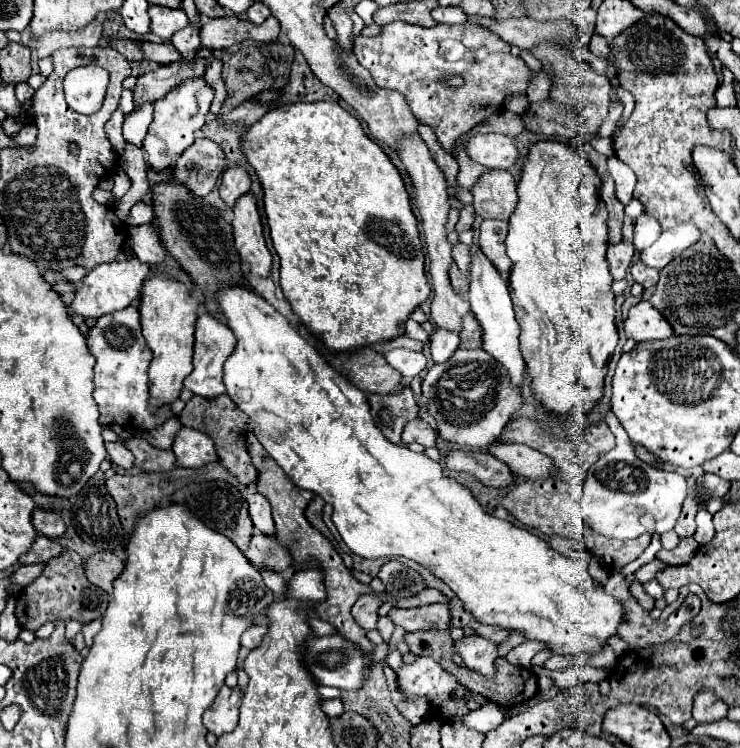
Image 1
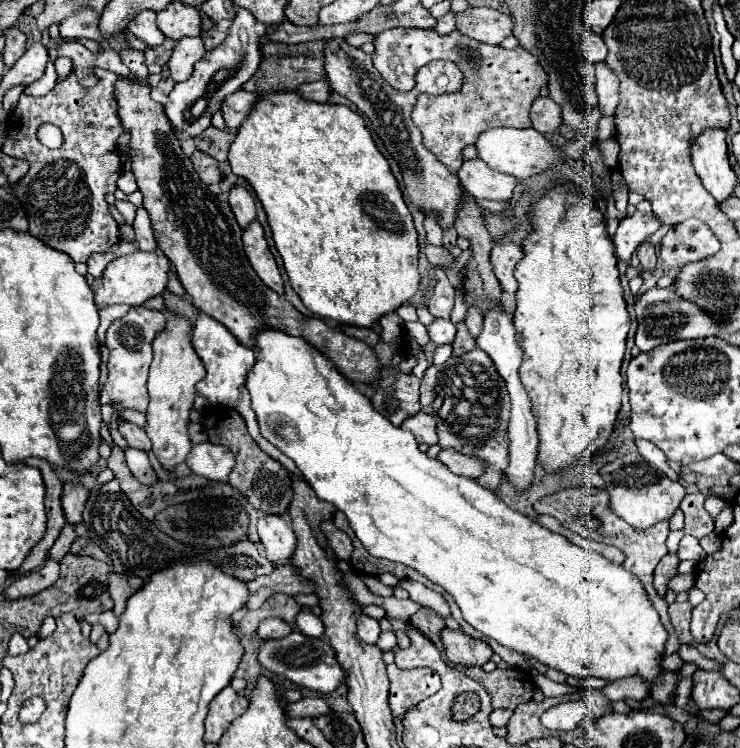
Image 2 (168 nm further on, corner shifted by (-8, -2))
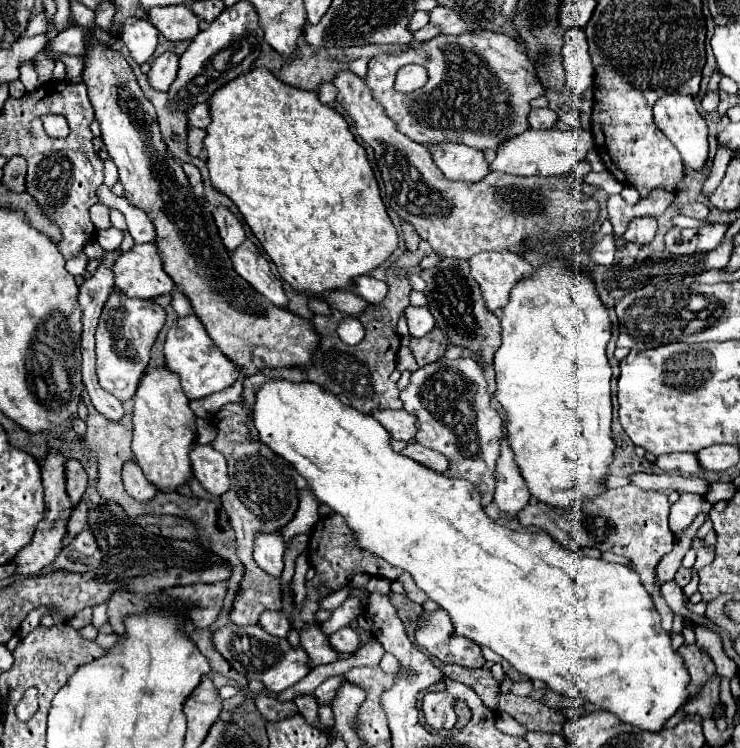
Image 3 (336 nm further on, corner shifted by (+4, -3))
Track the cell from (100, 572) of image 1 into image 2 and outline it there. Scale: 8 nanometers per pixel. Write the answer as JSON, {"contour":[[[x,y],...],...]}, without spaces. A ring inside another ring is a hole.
{"contour":[[[110,575],[110,595],[114,599],[114,615],[120,617],[124,613],[126,601],[130,595],[140,591],[144,581],[140,577],[126,577],[126,575]]]}

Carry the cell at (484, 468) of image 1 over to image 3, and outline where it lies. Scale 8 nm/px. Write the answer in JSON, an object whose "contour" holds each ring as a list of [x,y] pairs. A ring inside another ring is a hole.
{"contour":[[[418,442],[408,444],[400,454],[408,456],[408,458],[412,458],[412,460],[416,460],[416,462],[420,462],[420,464],[436,470],[436,472],[446,472],[448,470],[448,460],[446,460],[444,454],[440,454],[436,450],[430,450],[426,446],[418,444]]]}

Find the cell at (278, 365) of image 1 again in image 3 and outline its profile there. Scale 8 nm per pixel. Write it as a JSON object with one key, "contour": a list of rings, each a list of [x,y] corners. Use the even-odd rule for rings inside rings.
{"contour":[[[268,380],[264,382],[258,392],[256,392],[256,402],[254,402],[254,426],[260,432],[262,444],[266,444],[274,454],[286,458],[298,474],[308,482],[310,492],[316,496],[318,502],[324,502],[330,506],[336,514],[344,516],[348,528],[352,530],[352,536],[356,540],[356,546],[366,552],[374,552],[374,556],[382,556],[382,560],[390,562],[396,568],[402,568],[408,572],[416,586],[428,594],[430,600],[434,600],[442,610],[448,612],[456,634],[474,640],[478,646],[488,646],[496,654],[500,654],[504,660],[508,660],[520,674],[526,674],[530,680],[544,680],[550,690],[568,694],[572,698],[582,698],[588,700],[596,706],[602,706],[608,712],[614,712],[622,722],[638,726],[642,730],[658,732],[662,724],[676,714],[680,706],[690,698],[688,696],[688,670],[684,668],[684,660],[678,652],[672,650],[670,646],[670,636],[660,628],[660,616],[652,604],[650,594],[644,590],[644,586],[638,580],[638,574],[622,564],[610,564],[600,558],[588,558],[584,554],[570,552],[568,548],[556,544],[548,534],[530,534],[530,532],[518,532],[508,526],[502,526],[494,520],[490,520],[480,504],[480,494],[474,488],[472,482],[460,480],[460,478],[448,478],[444,474],[438,474],[416,460],[398,454],[392,450],[392,436],[390,432],[380,426],[372,416],[366,416],[362,412],[356,412],[352,406],[342,404],[332,392],[324,392],[318,384],[312,382],[290,382],[290,380]]]}

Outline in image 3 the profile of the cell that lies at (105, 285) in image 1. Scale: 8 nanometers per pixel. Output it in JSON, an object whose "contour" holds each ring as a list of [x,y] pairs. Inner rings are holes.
{"contour":[[[154,242],[134,246],[130,252],[122,252],[116,258],[116,262],[112,264],[112,274],[114,274],[114,290],[120,290],[132,298],[150,300],[150,298],[156,298],[160,294],[168,294],[174,290],[174,282],[164,272],[162,260],[160,260],[160,254],[158,254]]]}

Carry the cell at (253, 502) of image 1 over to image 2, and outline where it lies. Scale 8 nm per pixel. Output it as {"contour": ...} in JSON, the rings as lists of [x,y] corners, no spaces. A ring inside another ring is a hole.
{"contour":[[[266,515],[258,519],[258,535],[268,561],[274,565],[290,563],[296,549],[296,535],[282,517]]]}

